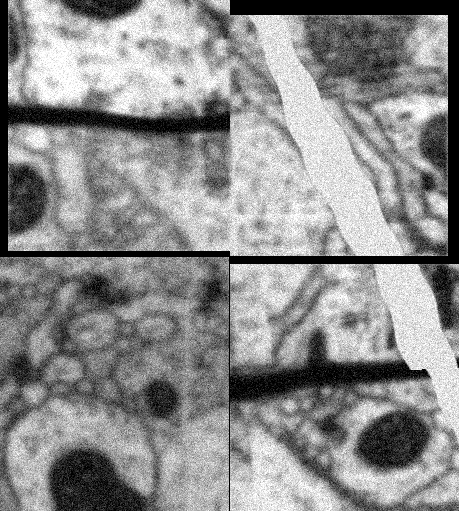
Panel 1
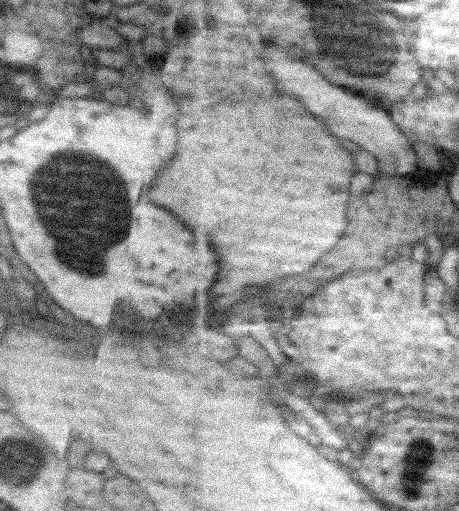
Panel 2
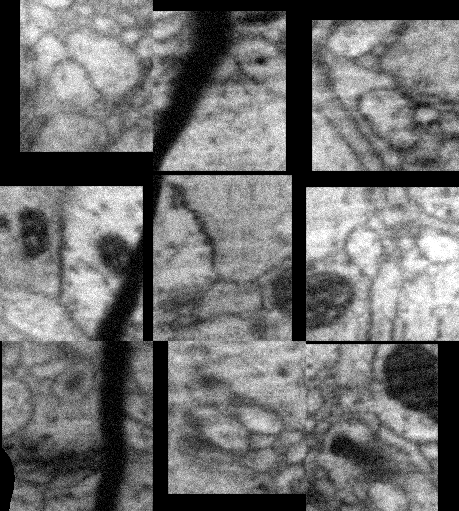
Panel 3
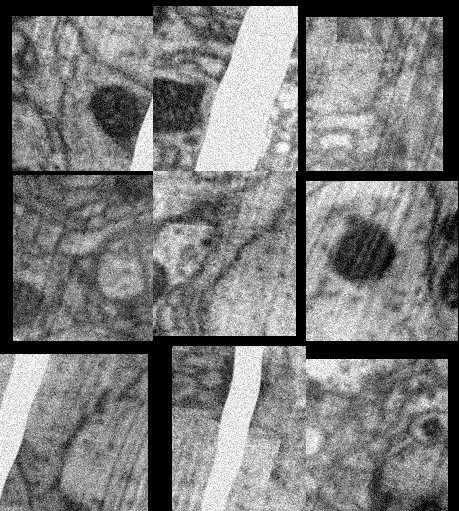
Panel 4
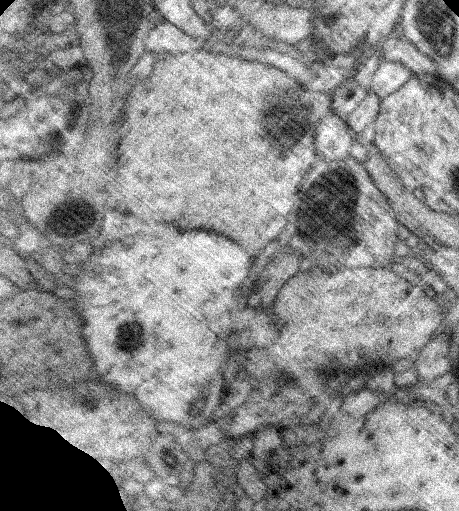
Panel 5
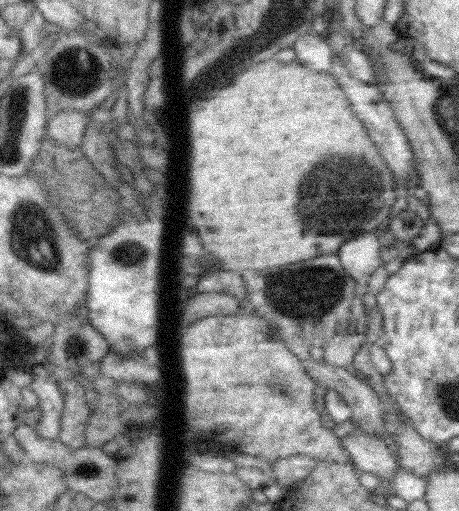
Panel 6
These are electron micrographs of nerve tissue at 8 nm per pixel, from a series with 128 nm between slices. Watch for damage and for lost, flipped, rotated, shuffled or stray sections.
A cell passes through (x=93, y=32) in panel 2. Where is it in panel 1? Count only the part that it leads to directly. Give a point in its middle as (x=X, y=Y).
(x=95, y=330)

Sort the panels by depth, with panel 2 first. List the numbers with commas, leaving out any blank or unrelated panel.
2, 1, 4, 3, 5, 6

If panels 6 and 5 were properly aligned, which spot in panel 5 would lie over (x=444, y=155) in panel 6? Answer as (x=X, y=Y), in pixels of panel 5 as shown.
(x=326, y=21)

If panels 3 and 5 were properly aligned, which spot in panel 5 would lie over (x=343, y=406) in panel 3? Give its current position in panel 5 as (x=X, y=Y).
(x=443, y=259)

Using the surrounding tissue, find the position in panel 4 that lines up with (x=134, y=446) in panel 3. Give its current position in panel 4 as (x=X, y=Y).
(x=438, y=152)

